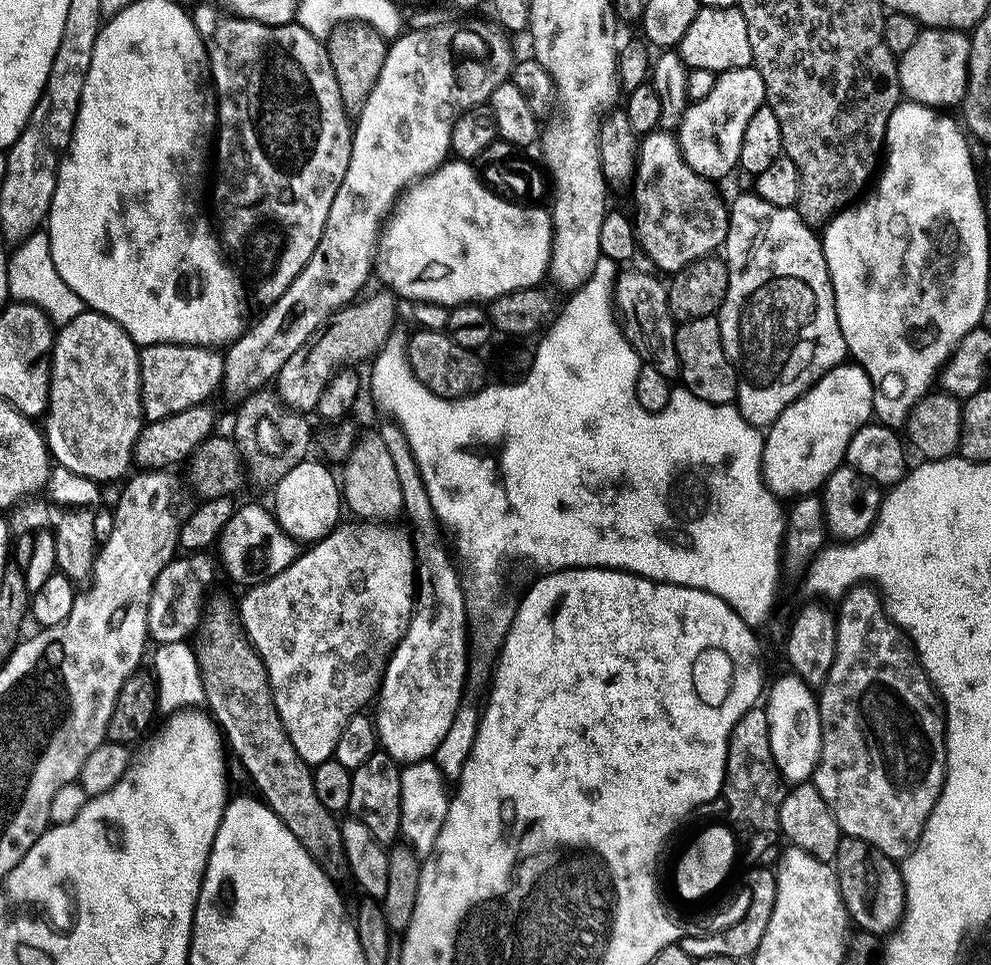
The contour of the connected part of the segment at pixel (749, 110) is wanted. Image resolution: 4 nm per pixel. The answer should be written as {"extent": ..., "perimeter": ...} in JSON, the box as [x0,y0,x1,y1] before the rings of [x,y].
{"extent":[678,66,765,182],"perimeter":[[[754,66],[735,68],[717,75],[710,94],[701,100],[693,100],[678,129],[680,153],[684,160],[699,176],[713,182],[720,182],[740,163],[742,133],[746,131],[746,122],[765,103],[764,83]]]}

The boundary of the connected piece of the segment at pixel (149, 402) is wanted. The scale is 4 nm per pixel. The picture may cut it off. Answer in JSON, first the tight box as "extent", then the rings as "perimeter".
{"extent":[140,344,224,421],"perimeter":[[[145,344],[140,353],[140,405],[145,421],[164,419],[168,415],[211,401],[224,382],[224,352],[202,344]]]}

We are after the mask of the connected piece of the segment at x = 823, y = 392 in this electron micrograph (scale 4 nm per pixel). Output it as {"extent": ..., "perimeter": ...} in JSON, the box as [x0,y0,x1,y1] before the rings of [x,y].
{"extent":[762,362,873,498],"perimeter":[[[845,362],[831,368],[827,374],[807,392],[803,392],[796,401],[774,421],[764,436],[764,458],[762,475],[768,488],[781,498],[795,498],[816,494],[823,489],[824,483],[834,474],[834,470],[845,463],[844,455],[850,446],[850,438],[864,424],[873,419],[872,383],[870,378],[855,362]]]}

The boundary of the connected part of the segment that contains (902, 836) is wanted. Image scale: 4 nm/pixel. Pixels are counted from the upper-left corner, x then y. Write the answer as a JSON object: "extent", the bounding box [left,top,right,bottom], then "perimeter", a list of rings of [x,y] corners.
{"extent":[811,586,947,862],"perimeter":[[[857,586],[844,593],[839,601],[838,619],[836,622],[836,653],[834,662],[828,671],[828,677],[818,692],[818,707],[820,709],[820,760],[816,763],[816,771],[812,773],[811,783],[816,785],[818,794],[826,798],[826,806],[834,814],[841,833],[853,840],[861,840],[886,854],[893,862],[903,862],[911,854],[920,840],[922,830],[938,802],[940,792],[944,788],[944,774],[947,772],[946,750],[944,749],[944,717],[942,705],[936,689],[924,673],[924,667],[916,656],[916,649],[906,639],[903,632],[893,624],[884,610],[884,602],[879,591],[871,592],[868,586]]]}

